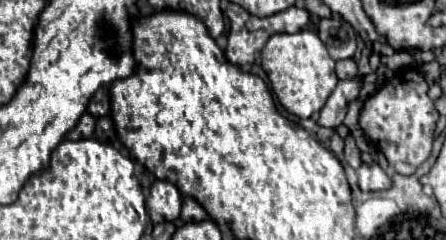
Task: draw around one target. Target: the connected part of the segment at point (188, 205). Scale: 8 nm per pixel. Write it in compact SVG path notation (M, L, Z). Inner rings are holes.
M184 198L184 202L182 202L182 220L184 222L198 222L198 220L206 220L206 218L208 218L206 210L194 198Z

